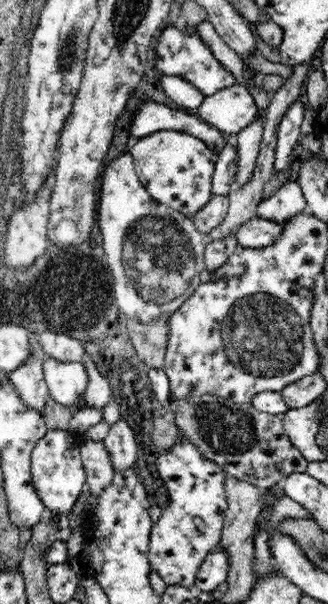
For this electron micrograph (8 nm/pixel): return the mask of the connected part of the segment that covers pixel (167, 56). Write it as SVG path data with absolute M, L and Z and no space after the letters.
M173 25L168 26L158 38L155 64L158 71L164 75L177 75L185 78L203 92L205 97L236 84L236 77L215 59L212 50L203 43L202 37L197 34L195 26L188 25L185 32L181 32Z

